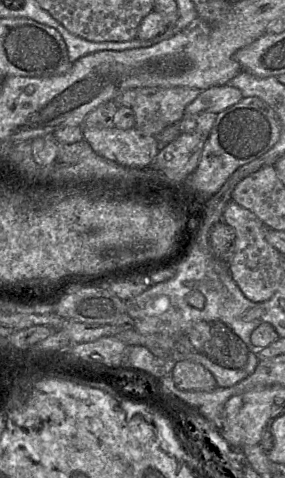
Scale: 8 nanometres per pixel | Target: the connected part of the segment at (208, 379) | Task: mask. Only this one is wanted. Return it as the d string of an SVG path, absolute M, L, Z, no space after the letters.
M190 360L177 361L171 376L175 385L185 391L211 391L218 387L209 370Z

